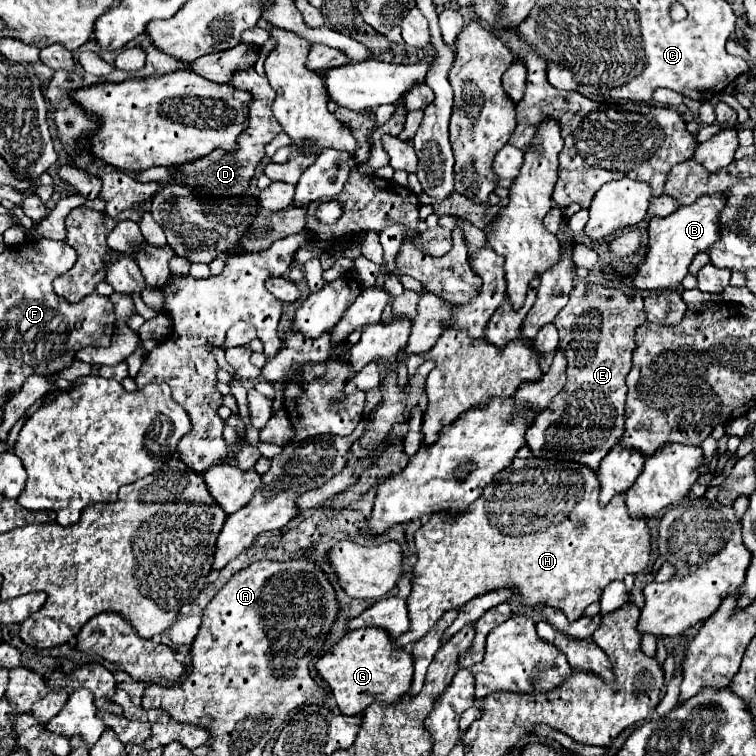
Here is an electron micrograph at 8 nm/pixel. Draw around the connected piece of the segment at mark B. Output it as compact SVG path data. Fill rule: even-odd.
M725 192L723 194L705 194L705 196L699 196L693 204L689 206L679 206L673 214L665 216L665 218L651 218L649 222L649 252L645 256L645 262L643 266L639 268L639 272L633 276L633 278L625 278L623 282L629 286L637 286L637 288L647 288L647 290L655 290L655 288L677 288L681 284L681 280L687 276L689 272L689 264L693 260L693 256L697 252L705 252L709 250L711 244L715 244L719 238L721 238L721 224L719 224L719 214L721 210L725 208L725 202L727 202L727 196Z

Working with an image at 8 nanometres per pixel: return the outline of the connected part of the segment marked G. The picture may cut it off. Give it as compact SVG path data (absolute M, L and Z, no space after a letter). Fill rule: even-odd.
M359 628L347 632L317 662L317 672L327 680L337 706L343 714L363 714L373 700L395 702L409 692L413 680L413 654L395 646L395 640L383 628Z

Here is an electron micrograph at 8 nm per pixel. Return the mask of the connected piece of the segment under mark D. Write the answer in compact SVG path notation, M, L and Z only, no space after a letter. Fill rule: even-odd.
M245 70L245 74L237 74L237 78L233 78L231 86L241 88L241 90L249 90L253 94L253 100L249 102L249 126L243 130L243 134L237 142L237 150L233 154L221 154L217 150L217 154L209 154L207 158L199 158L197 162L193 162L189 166L175 168L183 174L177 182L185 182L207 196L241 196L241 194L245 194L257 164L265 156L265 146L275 138L275 134L281 132L279 122L271 110L273 100L275 100L275 90L269 86L265 76L259 76L255 70Z

